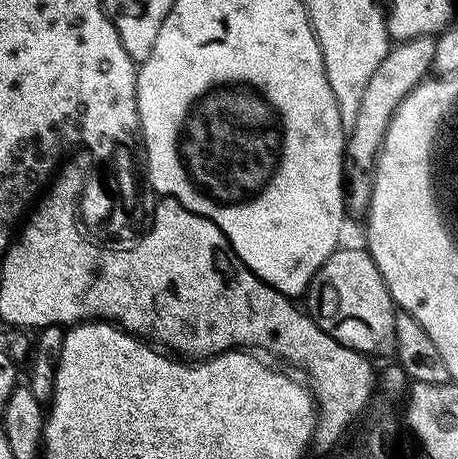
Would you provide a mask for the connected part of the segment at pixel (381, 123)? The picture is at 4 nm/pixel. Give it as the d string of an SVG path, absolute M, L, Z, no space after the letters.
M425 36L412 38L408 42L393 45L388 51L386 60L378 64L370 84L366 84L366 92L362 96L362 104L358 107L358 120L350 127L344 144L344 168L346 171L346 206L349 211L363 215L372 199L372 175L376 158L380 155L380 145L386 136L386 128L402 100L407 94L429 77L434 60L436 38Z

